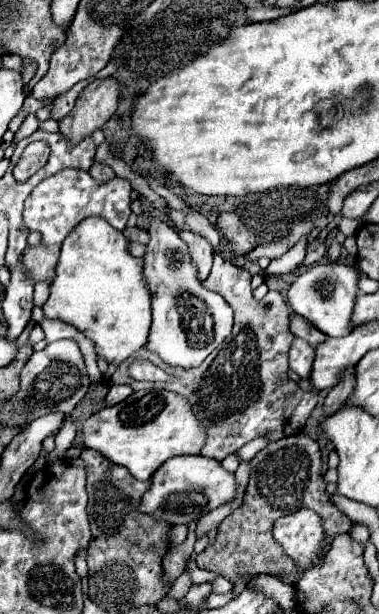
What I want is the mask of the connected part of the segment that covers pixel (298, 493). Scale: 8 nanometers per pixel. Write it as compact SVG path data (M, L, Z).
M301 434L269 442L251 460L251 478L243 506L237 508L219 524L215 542L195 556L197 566L223 574L233 582L241 574L271 574L287 584L297 584L303 570L297 564L293 564L293 558L289 558L283 552L279 542L273 538L271 528L277 518L293 510L309 508L321 516L325 528L325 540L333 540L337 534L349 532L353 522L329 502L325 486L327 484L321 474L321 454L313 438Z

